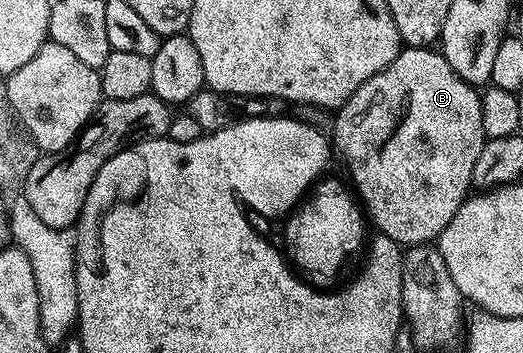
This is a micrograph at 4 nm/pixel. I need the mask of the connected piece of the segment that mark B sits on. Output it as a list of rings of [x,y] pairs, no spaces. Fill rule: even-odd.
[[[406,46],[375,77],[371,77],[363,86],[361,86],[353,96],[336,112],[333,126],[331,128],[331,143],[341,154],[341,159],[345,162],[345,167],[349,170],[349,175],[353,178],[352,186],[367,212],[368,218],[377,226],[376,230],[382,235],[391,237],[396,243],[402,245],[429,245],[436,240],[437,236],[447,229],[451,217],[459,213],[459,209],[465,203],[471,194],[473,187],[473,174],[475,173],[475,161],[479,161],[479,153],[483,153],[483,145],[486,137],[483,133],[483,111],[481,109],[481,97],[478,88],[474,84],[463,81],[447,65],[447,61],[441,56],[440,50],[430,49],[427,47],[410,47]]]

